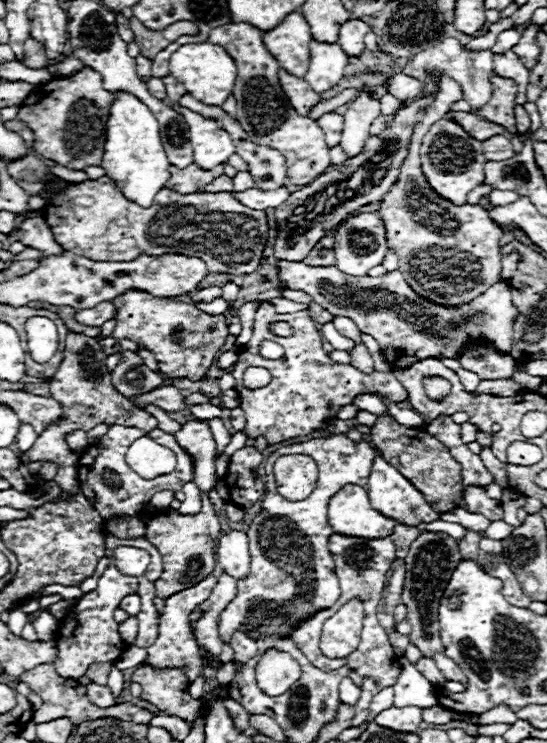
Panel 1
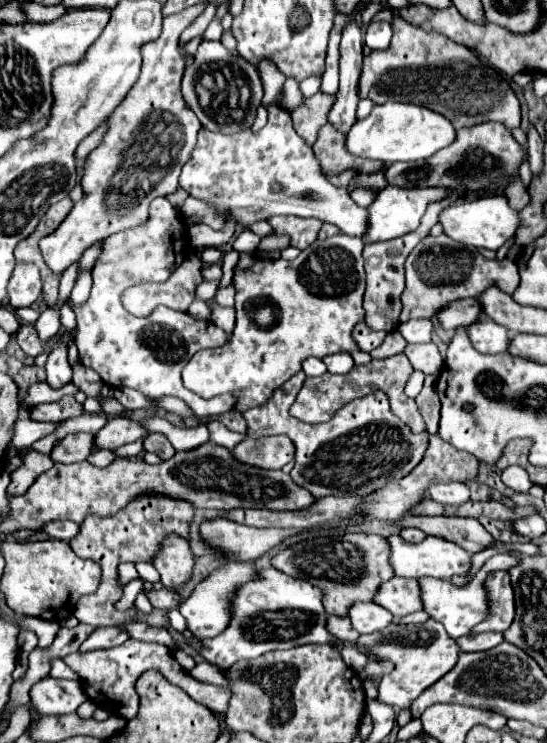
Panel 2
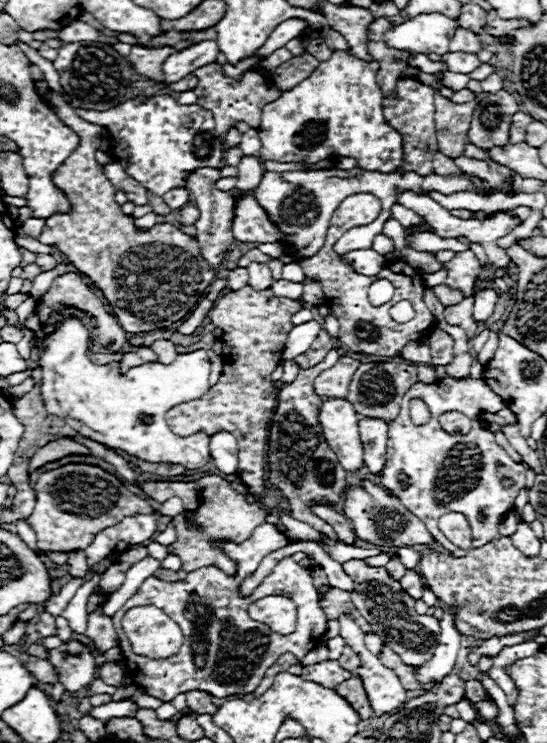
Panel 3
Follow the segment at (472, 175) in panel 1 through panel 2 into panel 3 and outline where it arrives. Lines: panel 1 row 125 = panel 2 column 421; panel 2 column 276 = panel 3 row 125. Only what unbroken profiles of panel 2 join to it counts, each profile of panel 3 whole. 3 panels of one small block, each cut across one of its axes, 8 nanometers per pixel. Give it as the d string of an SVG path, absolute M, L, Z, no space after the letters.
M400 78L396 82L396 94L382 100L384 118L392 128L396 128L402 134L402 168L406 172L416 172L420 176L428 176L434 172L433 158L438 152L434 130L434 100L430 96L430 90L430 86L420 84L416 78Z

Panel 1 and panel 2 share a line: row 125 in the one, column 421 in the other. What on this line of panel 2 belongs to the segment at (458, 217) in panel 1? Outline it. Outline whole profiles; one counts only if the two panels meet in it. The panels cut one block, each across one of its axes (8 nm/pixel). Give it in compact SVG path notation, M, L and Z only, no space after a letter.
M396 354L396 356L390 356L386 360L372 360L366 366L354 366L344 376L336 376L336 374L326 372L318 378L306 378L298 398L292 404L292 414L296 418L308 420L308 422L326 422L350 400L360 398L364 394L370 394L374 390L384 390L388 400L390 400L394 416L398 416L412 432L424 432L424 420L416 408L416 402L404 394L404 386L406 386L412 372L414 372L414 368L410 366L408 358L404 354Z

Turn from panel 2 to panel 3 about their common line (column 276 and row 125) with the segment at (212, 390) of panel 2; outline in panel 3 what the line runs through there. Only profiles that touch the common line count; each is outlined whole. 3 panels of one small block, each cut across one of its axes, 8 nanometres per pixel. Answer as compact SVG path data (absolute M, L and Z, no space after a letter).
M334 50L334 52L332 52L332 58L330 58L328 62L322 62L322 64L310 74L310 78L306 78L304 82L296 84L292 90L282 92L278 100L274 100L274 102L270 102L270 104L266 104L266 106L262 108L262 118L260 118L260 126L258 126L258 136L260 136L260 140L262 140L260 158L262 158L262 160L274 160L274 162L308 162L308 164L312 164L312 162L320 162L320 160L338 160L338 158L350 156L350 158L356 160L356 164L358 164L360 168L368 168L368 170L392 172L392 170L400 168L400 166L402 166L402 136L400 136L394 128L390 128L390 126L386 124L386 120L384 120L384 114L382 114L382 92L380 92L380 88L378 88L378 84L376 84L376 72L378 72L378 68L380 68L378 62L364 62L364 60L358 60L358 58L350 56L348 52Z

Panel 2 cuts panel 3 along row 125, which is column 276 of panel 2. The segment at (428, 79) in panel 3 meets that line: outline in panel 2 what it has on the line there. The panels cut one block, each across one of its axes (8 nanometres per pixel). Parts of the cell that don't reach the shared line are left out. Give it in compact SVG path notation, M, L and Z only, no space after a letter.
M267 436L259 439L244 438L232 456L240 464L250 464L264 470L280 470L295 455L295 446L286 436Z

